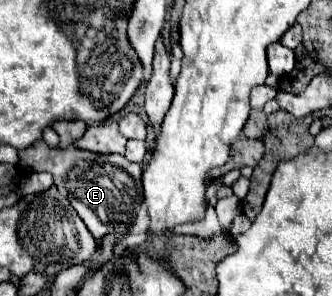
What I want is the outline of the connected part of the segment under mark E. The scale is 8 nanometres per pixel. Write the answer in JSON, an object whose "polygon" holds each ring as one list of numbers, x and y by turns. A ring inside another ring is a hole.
{"polygon":[[57,119,51,127,59,133,59,147,51,149,43,139,39,139,29,149,23,149,19,153,19,167,23,171,51,173,55,185,69,199,95,239,103,239,109,233,127,233,135,223,137,211,141,209,143,201,141,165,127,161,123,155,97,155,73,147,73,139,85,133,87,125,83,121]]}

